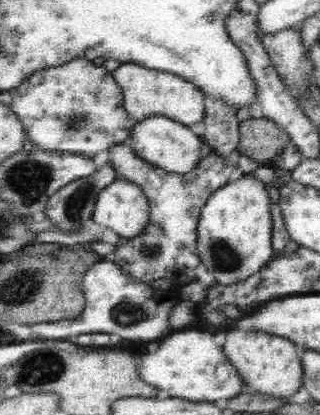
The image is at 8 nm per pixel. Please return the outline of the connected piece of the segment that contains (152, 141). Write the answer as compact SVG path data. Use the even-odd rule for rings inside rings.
M147 117L145 121L135 123L131 127L129 137L131 137L131 151L137 153L143 161L159 169L165 169L169 173L179 173L179 175L195 169L205 151L205 143L201 137L197 137L187 125L167 119L167 117Z

